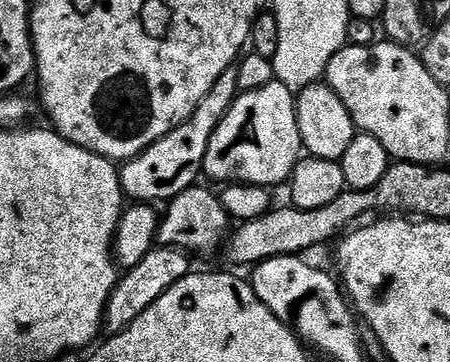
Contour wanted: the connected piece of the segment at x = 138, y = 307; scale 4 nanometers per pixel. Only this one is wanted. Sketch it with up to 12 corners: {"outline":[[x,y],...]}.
{"outline":[[152,248],[118,277],[102,331],[124,332],[192,271],[188,253]]}

